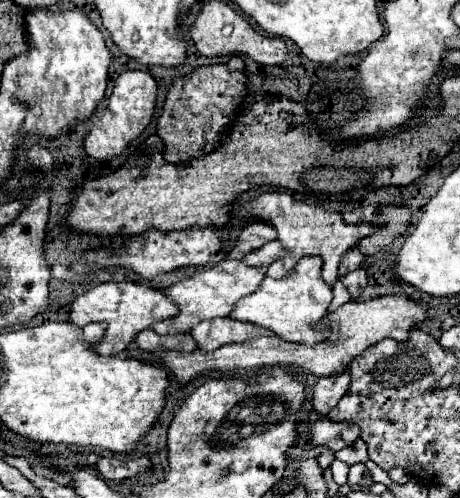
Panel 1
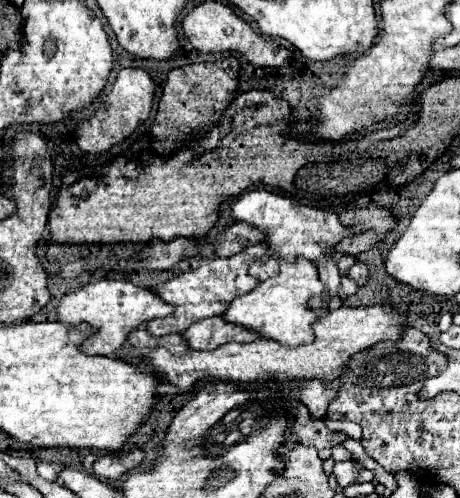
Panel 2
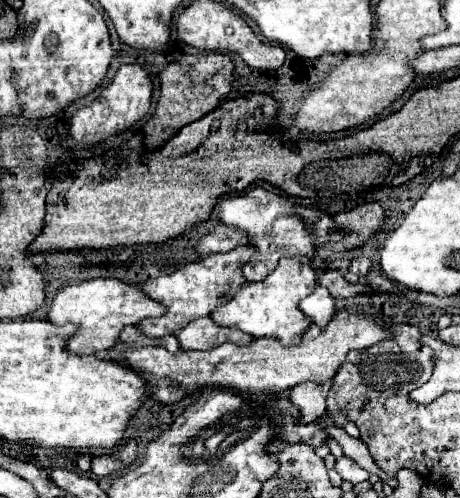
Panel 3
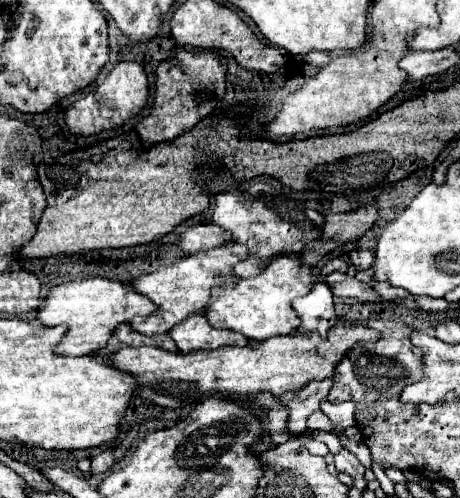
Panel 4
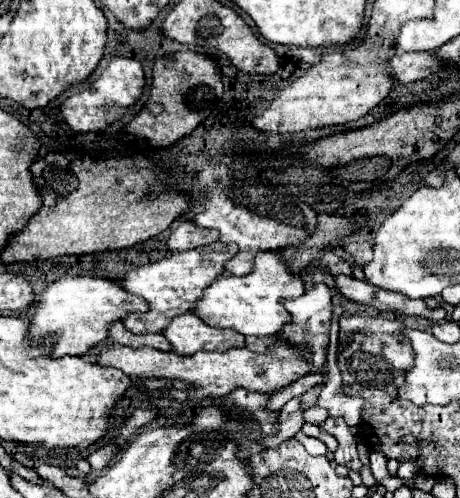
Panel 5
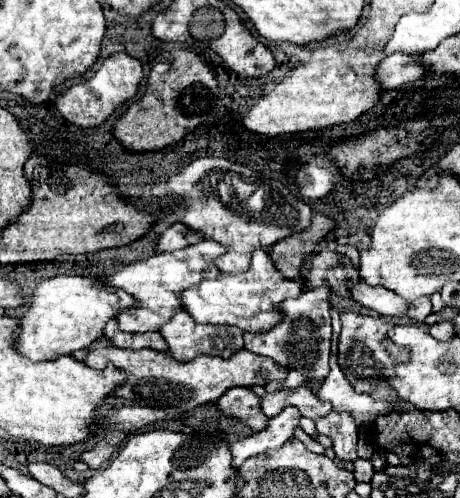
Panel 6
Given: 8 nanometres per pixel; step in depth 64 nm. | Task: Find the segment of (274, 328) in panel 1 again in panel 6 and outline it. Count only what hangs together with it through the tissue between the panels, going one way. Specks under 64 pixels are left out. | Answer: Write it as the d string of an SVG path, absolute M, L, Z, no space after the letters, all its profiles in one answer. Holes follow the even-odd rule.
M256 248L252 252L252 262L246 272L224 274L214 280L202 280L198 286L184 290L180 294L180 300L182 308L200 324L230 324L238 326L244 332L266 332L282 320L278 304L286 298L300 296L300 292L302 286L280 276L272 260L268 260L268 252Z

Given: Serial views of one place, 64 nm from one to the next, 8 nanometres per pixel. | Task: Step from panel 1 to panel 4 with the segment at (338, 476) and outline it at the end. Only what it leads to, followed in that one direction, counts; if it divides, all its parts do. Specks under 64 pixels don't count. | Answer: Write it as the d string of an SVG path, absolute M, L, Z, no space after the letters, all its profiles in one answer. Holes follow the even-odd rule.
M344 448L334 456L334 464L336 464L336 470L348 472L352 478L364 476L364 470L366 470L366 468L360 464L360 460L358 460L352 452L348 452L348 450L344 450Z

